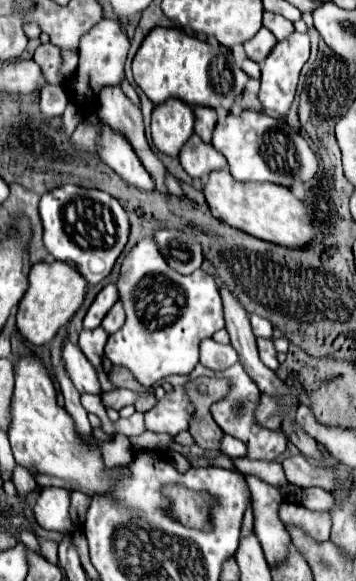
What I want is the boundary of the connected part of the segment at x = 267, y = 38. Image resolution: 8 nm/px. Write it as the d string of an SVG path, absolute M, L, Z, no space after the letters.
M262 27L250 41L244 43L244 49L252 61L262 63L270 55L274 45L276 45L276 37L266 27Z

